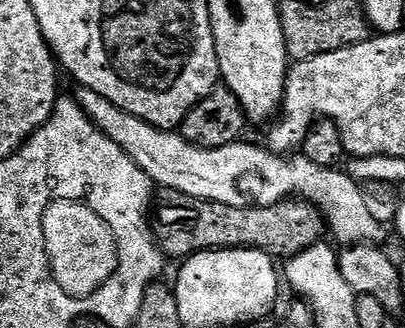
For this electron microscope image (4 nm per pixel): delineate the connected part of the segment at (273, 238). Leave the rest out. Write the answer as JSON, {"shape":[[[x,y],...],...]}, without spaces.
{"shape":[[[159,189],[153,201],[153,228],[167,259],[186,259],[210,249],[256,249],[276,259],[290,259],[324,240],[325,218],[316,205],[302,199],[242,209],[193,199],[193,195],[185,195],[181,191]]]}

